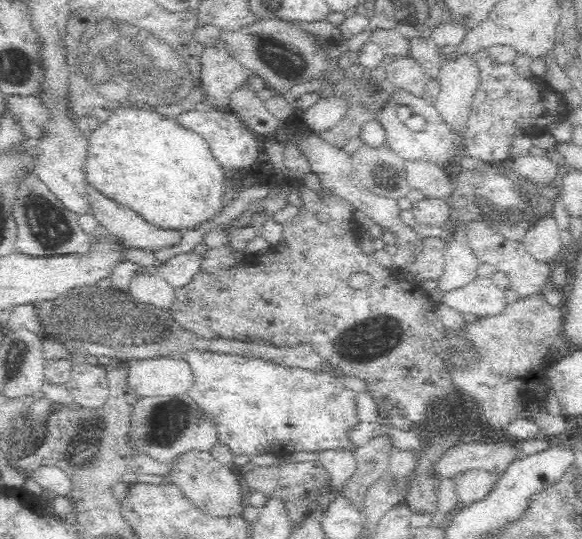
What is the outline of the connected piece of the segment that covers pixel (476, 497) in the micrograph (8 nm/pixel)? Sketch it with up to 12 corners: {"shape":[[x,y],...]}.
{"shape":[[481,470],[453,479],[457,508],[482,500],[497,480]]}

